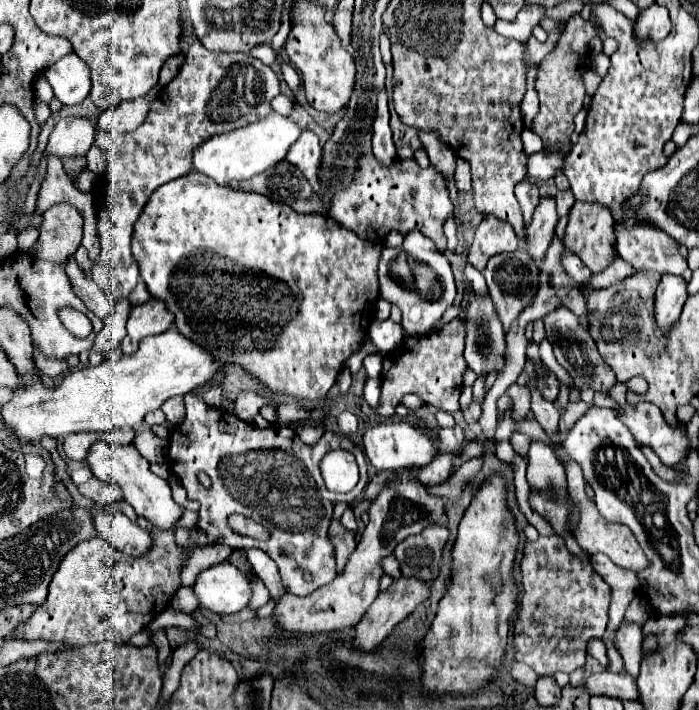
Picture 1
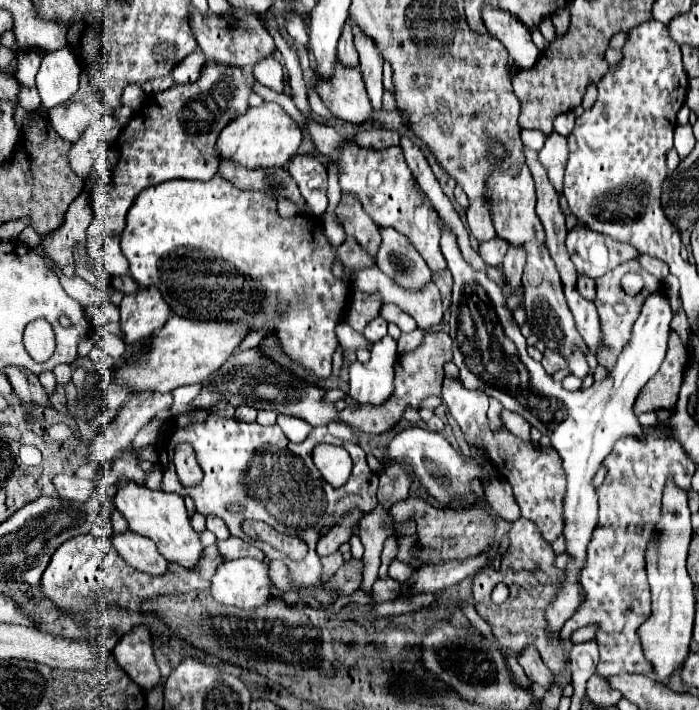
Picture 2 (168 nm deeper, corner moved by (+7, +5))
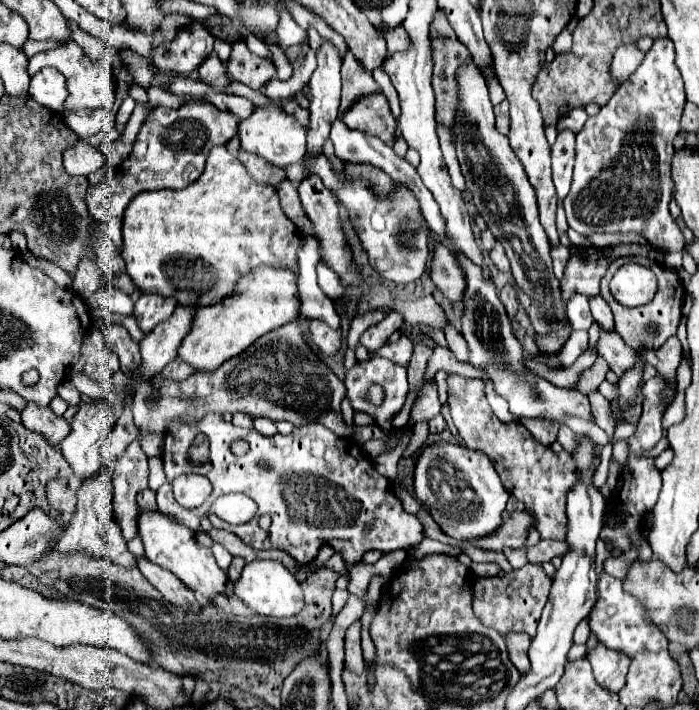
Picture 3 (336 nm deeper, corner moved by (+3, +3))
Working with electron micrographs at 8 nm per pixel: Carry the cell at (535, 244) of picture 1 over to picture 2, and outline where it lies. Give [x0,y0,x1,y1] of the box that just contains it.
[503,246,527,286]

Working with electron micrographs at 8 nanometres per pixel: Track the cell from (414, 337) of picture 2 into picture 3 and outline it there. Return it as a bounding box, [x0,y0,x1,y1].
[369,336,413,366]

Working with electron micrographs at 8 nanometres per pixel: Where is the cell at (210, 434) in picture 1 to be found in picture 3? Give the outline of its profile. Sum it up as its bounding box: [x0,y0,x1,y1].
[157,414,423,566]

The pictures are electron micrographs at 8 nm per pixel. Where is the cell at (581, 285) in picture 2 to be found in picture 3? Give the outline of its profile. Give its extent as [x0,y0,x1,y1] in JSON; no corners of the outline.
[589,296,615,332]

